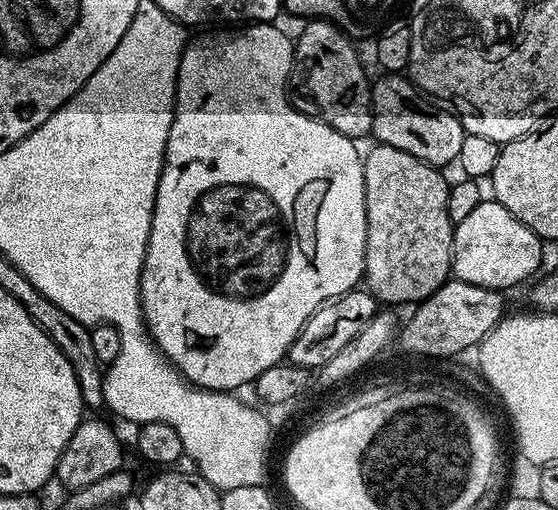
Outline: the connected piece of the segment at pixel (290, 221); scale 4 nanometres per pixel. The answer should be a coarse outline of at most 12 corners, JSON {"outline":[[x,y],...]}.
{"outline":[[272,23],[189,42],[152,342],[255,384],[364,278],[357,144]]}

